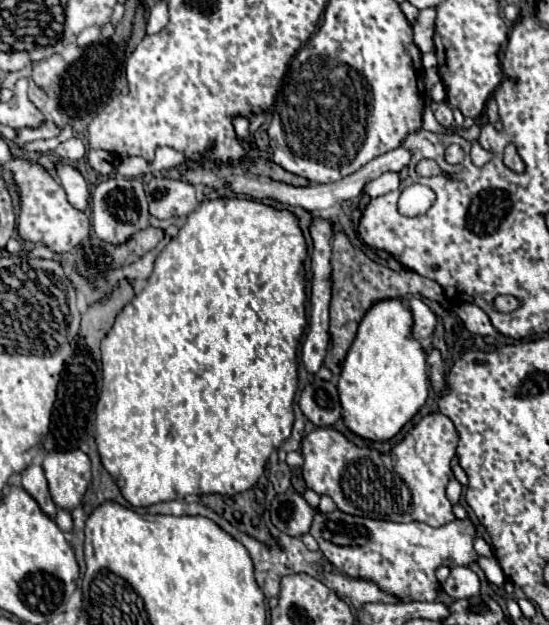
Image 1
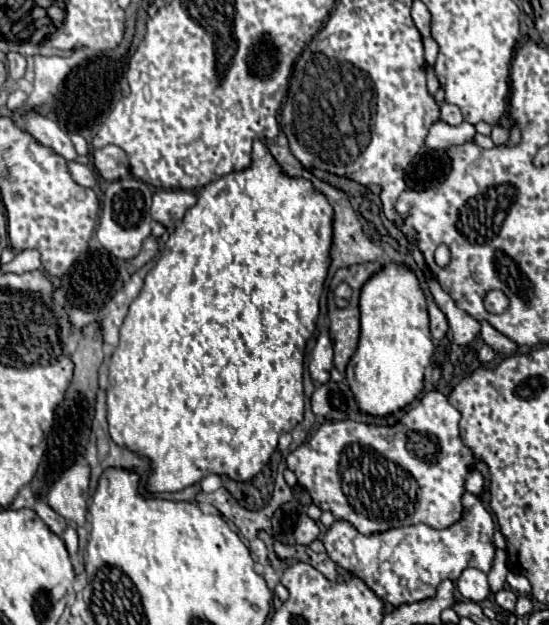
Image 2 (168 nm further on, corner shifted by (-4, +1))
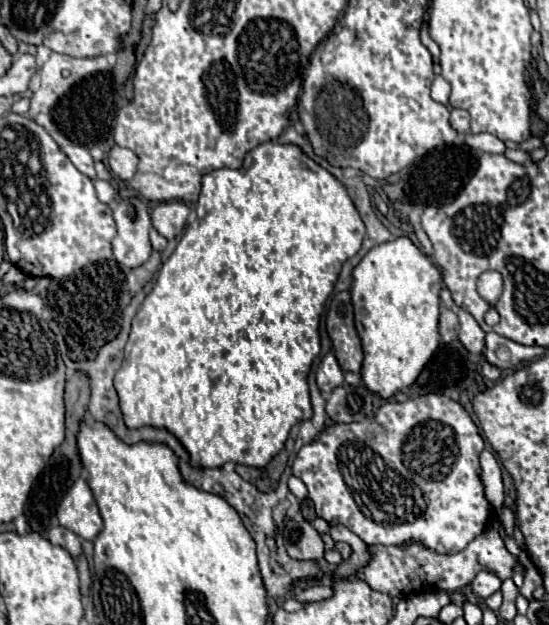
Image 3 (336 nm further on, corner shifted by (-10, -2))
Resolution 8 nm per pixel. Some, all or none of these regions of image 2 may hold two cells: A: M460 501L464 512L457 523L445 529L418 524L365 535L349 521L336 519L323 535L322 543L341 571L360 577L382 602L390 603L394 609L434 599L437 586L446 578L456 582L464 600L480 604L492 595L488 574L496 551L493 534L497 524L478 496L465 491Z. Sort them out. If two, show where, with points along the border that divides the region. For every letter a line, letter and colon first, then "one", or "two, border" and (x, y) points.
A: two, border (487, 574), (479, 568), (468, 566), (456, 578), (456, 581)

